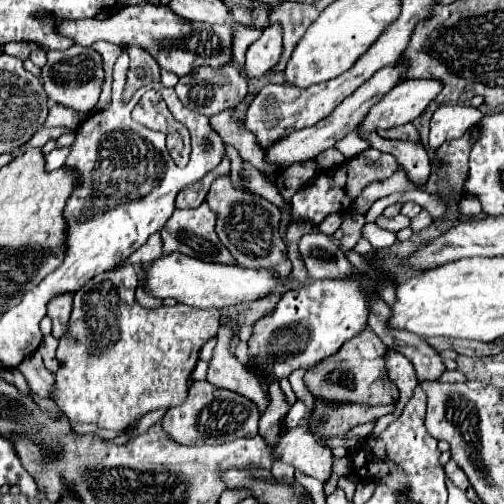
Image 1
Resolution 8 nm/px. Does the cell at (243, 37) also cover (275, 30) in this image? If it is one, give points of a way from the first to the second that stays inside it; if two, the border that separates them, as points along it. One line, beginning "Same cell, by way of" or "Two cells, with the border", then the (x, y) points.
Two cells, with the border (241, 69), (243, 68), (243, 61), (245, 61), (245, 55), (248, 51), (248, 48), (250, 47), (250, 44), (253, 44), (261, 36), (261, 31)

